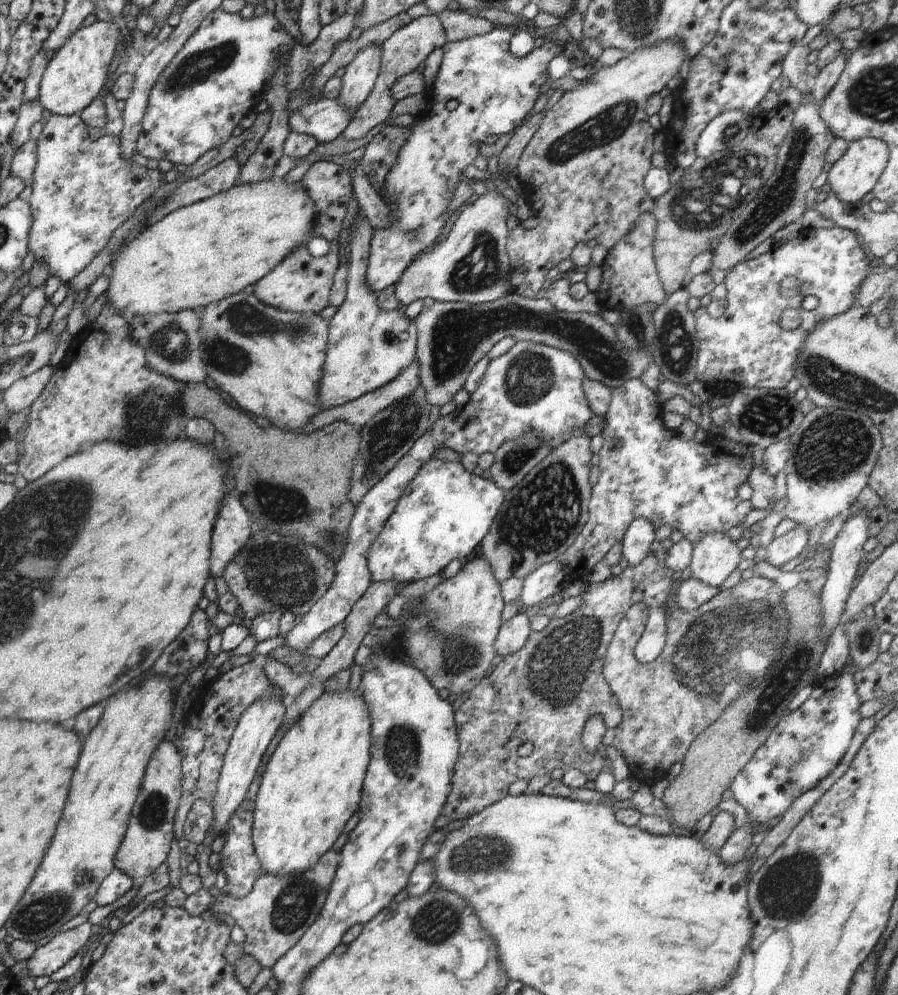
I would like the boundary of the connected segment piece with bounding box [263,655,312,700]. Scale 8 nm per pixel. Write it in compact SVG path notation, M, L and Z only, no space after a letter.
M268 655L263 671L270 683L278 685L289 700L295 699L304 688L307 688L312 676L309 672L295 673L292 668L276 662Z

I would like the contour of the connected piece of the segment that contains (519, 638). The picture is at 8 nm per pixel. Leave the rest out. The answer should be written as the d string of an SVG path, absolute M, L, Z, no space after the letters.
M521 610L510 620L504 621L496 635L494 646L497 654L506 656L518 652L532 634L530 619Z

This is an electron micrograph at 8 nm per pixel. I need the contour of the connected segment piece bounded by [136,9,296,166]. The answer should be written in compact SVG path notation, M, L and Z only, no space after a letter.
M221 9L210 12L150 90L136 142L137 152L148 160L170 160L172 164L192 166L206 152L230 140L231 131L240 122L234 120L234 112L246 112L246 116L252 106L261 101L268 78L276 74L278 66L287 63L286 54L291 52L295 43L296 39L284 30L272 12L250 20L244 20L240 13L227 13Z

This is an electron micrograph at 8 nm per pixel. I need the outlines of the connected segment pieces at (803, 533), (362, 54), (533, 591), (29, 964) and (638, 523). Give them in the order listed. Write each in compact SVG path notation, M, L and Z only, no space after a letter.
M797 524L796 527L780 537L774 537L766 547L767 562L771 566L780 568L786 562L794 560L804 548L807 548L809 529L804 524Z
M370 44L364 50L360 50L356 58L346 66L345 74L341 77L340 96L336 100L350 112L350 118L372 92L380 74L380 58L382 47Z
M560 558L552 560L552 562L544 563L523 578L524 584L520 600L525 608L536 606L548 597L552 597L561 592L566 584L566 574L564 574L564 566L560 562Z
M86 921L75 928L60 931L48 941L39 944L34 954L25 962L28 977L36 979L50 976L60 970L78 952L85 949L86 942L92 936L92 925Z
M636 518L630 523L621 542L622 556L629 566L642 562L648 556L652 543L656 541L654 532L656 529L646 518Z

